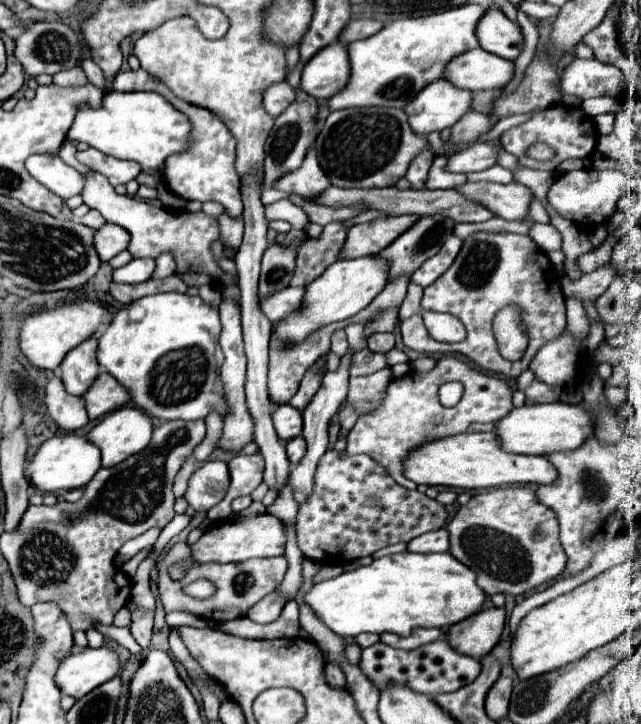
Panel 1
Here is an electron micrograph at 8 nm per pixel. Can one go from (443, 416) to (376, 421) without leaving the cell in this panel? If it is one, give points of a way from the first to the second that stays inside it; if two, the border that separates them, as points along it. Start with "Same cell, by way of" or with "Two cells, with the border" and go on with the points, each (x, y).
Same cell, by way of (410, 423)

